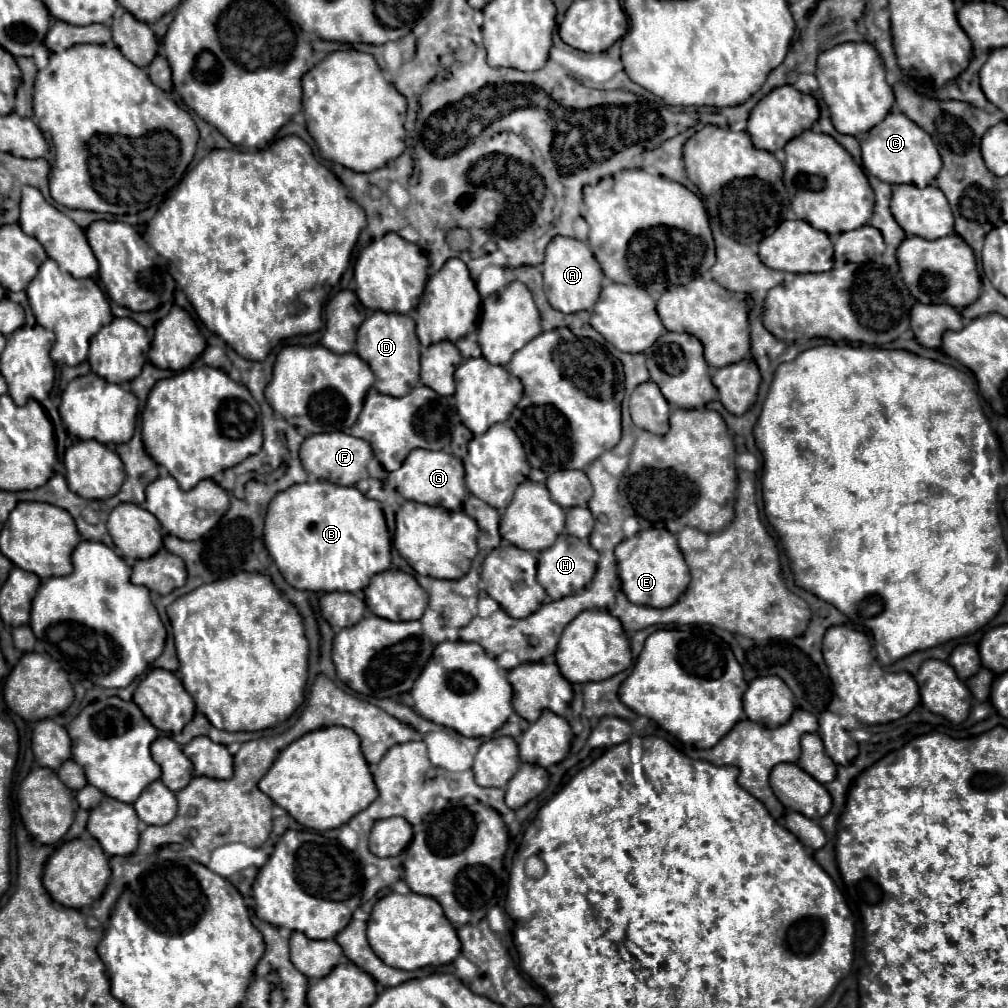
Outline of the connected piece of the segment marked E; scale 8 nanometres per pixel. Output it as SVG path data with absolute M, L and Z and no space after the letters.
M665 528L641 530L633 538L623 540L615 548L617 574L623 582L623 592L633 604L667 608L677 602L689 584L689 568L683 560L683 552L677 546L677 538Z

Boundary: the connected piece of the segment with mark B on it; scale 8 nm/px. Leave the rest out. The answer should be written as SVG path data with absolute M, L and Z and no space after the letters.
M309 480L277 492L267 508L263 534L279 572L297 590L359 592L373 574L391 566L391 540L381 504L365 498L355 486Z

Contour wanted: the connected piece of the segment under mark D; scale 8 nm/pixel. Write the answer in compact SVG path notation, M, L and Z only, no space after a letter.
M375 312L357 332L357 354L371 366L375 374L375 388L381 394L405 396L419 384L419 340L415 336L415 322L405 314Z

